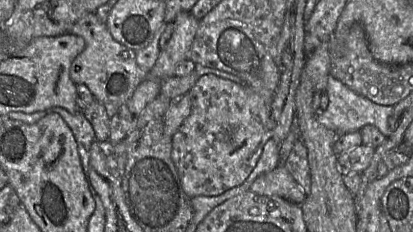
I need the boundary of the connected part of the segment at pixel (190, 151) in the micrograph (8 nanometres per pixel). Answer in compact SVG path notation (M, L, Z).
M209 74L199 77L187 94L191 100L191 113L172 138L172 160L182 189L189 198L218 196L246 181L256 167L265 144L272 138L274 121L271 106L275 92L253 89Z

